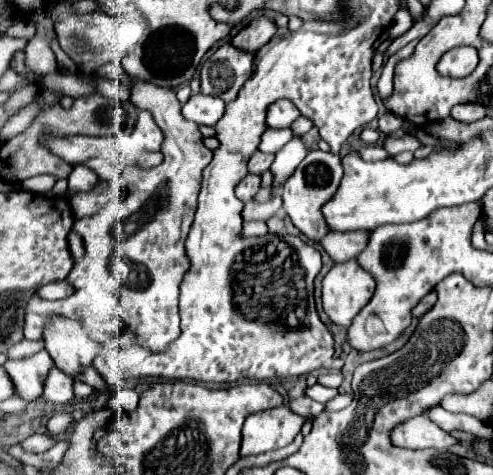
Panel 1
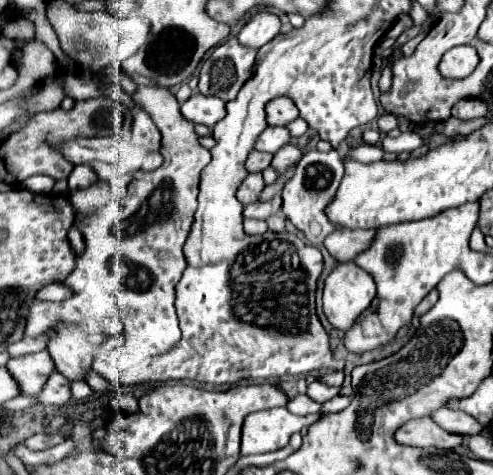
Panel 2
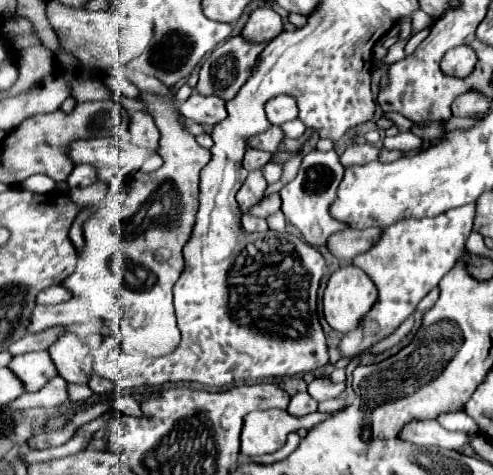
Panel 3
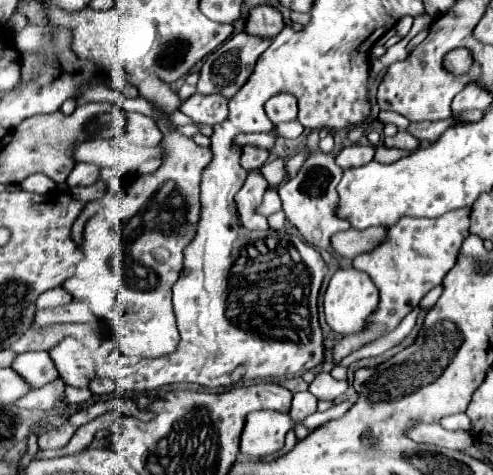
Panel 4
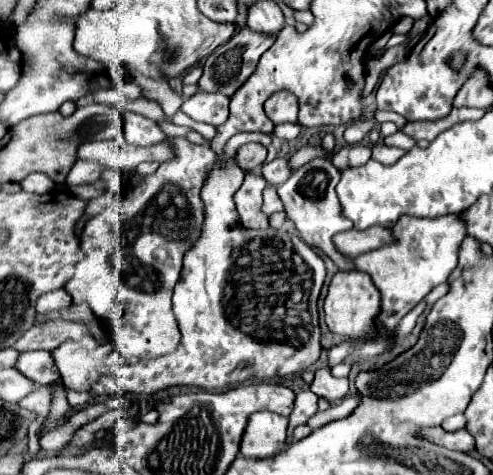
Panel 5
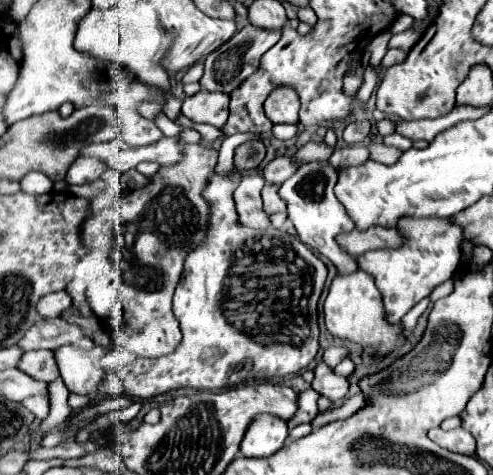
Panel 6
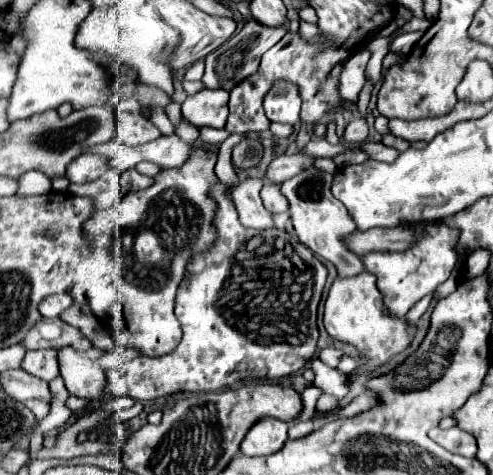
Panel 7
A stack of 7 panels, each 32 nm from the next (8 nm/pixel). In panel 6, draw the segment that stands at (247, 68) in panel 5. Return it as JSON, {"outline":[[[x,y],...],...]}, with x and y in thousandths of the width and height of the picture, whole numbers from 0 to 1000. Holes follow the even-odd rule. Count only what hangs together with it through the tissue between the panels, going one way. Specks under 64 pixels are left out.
{"outline":[[[499,55],[487,67],[479,67],[458,93],[450,93],[446,101],[438,101],[414,131],[414,160],[406,164],[406,181],[422,194],[454,194],[467,198],[471,189],[479,189],[507,156],[519,152],[523,135],[527,135],[527,118],[548,105],[560,84],[568,80],[568,67],[552,67],[552,63],[527,63],[527,59],[511,59]]]}

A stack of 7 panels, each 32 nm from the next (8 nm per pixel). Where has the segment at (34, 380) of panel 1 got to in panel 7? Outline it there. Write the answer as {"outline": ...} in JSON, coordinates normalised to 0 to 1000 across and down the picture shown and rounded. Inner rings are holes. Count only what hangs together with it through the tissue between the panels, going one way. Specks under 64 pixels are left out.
{"outline":[[[61,737],[45,758],[45,779],[77,792],[81,800],[110,800],[118,792],[118,741],[114,737]]]}

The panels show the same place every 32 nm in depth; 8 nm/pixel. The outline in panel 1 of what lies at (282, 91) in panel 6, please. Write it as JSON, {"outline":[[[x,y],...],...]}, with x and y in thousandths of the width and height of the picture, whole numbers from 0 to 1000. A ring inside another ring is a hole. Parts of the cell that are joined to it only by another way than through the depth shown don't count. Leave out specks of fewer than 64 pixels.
{"outline":[[[588,211],[556,215],[544,227],[544,265],[552,269],[588,269],[592,257],[609,244],[609,232]]]}

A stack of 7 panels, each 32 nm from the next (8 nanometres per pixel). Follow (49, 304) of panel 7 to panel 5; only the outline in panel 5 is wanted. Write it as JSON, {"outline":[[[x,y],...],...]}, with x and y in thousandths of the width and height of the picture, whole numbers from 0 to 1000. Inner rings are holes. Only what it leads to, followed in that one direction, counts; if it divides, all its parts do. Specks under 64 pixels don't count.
{"outline":[[[114,611],[114,615],[97,615],[97,619],[85,619],[81,632],[73,636],[73,653],[77,657],[105,657],[105,653],[122,653],[122,648],[134,648],[142,640],[142,619],[134,611]]]}

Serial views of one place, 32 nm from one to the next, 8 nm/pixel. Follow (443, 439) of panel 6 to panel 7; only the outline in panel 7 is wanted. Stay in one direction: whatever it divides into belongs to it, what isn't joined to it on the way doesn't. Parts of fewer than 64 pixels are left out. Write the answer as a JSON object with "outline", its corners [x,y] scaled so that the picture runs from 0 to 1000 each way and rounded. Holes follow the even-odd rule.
{"outline":[[[876,901],[868,909],[868,918],[892,935],[897,943],[945,960],[945,964],[961,964],[966,960],[966,922],[953,918],[949,909],[933,905],[933,901],[913,901],[913,905],[897,905],[897,901]]]}

